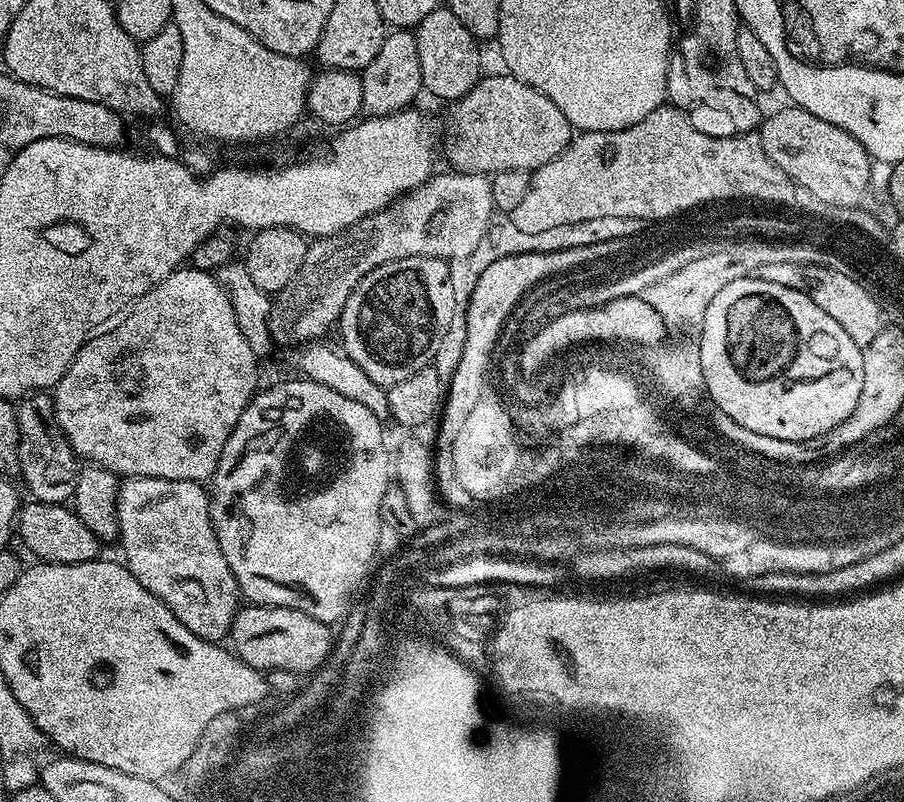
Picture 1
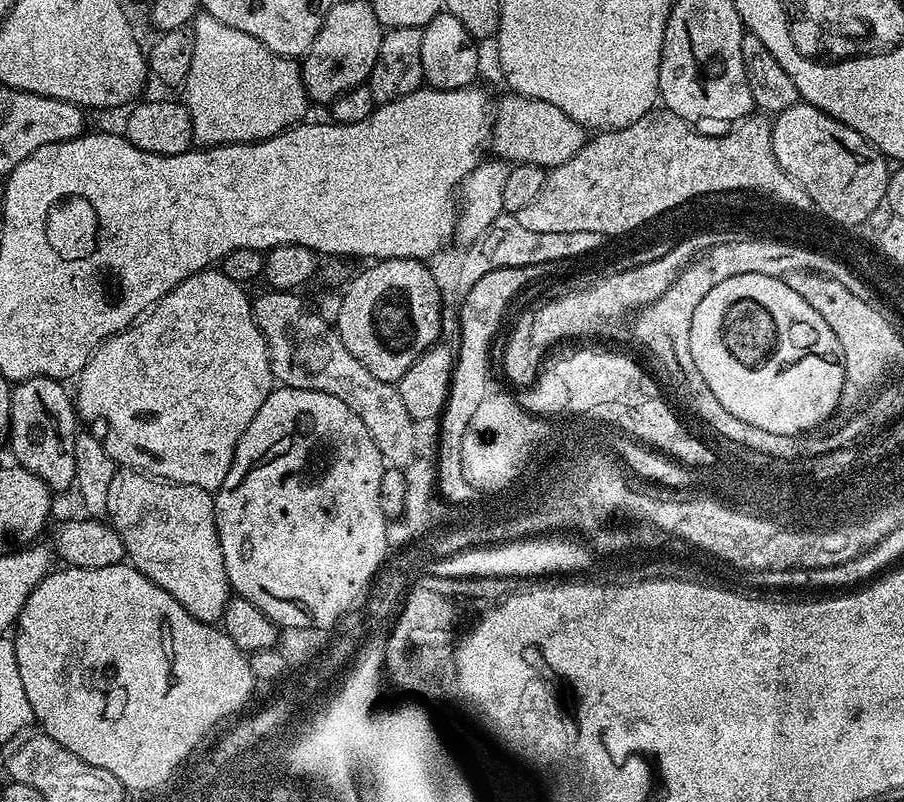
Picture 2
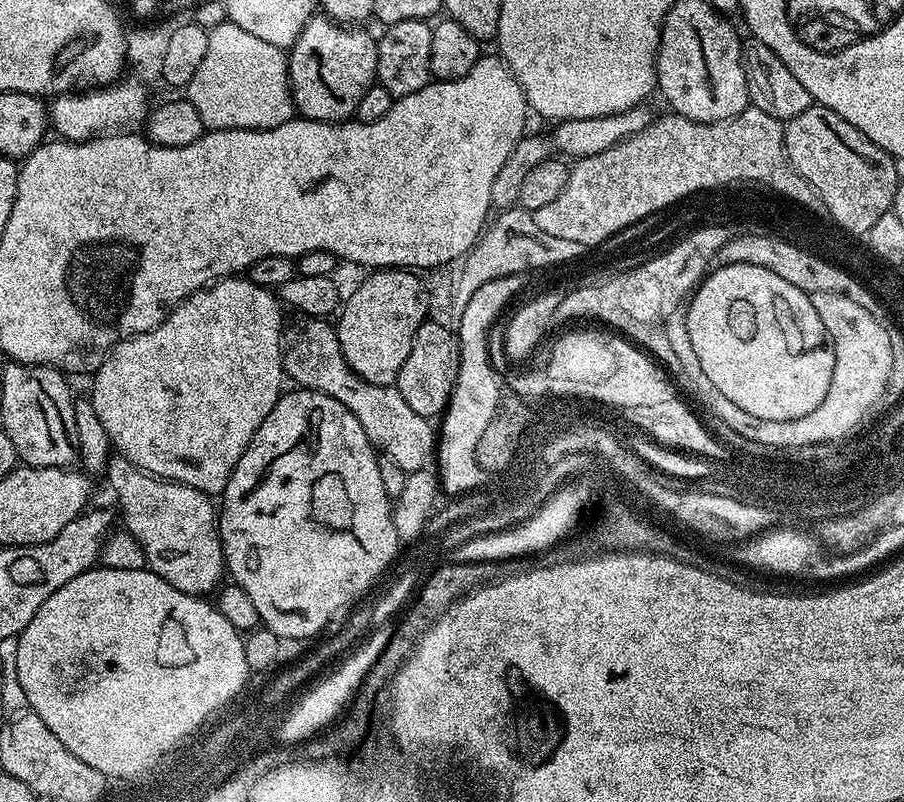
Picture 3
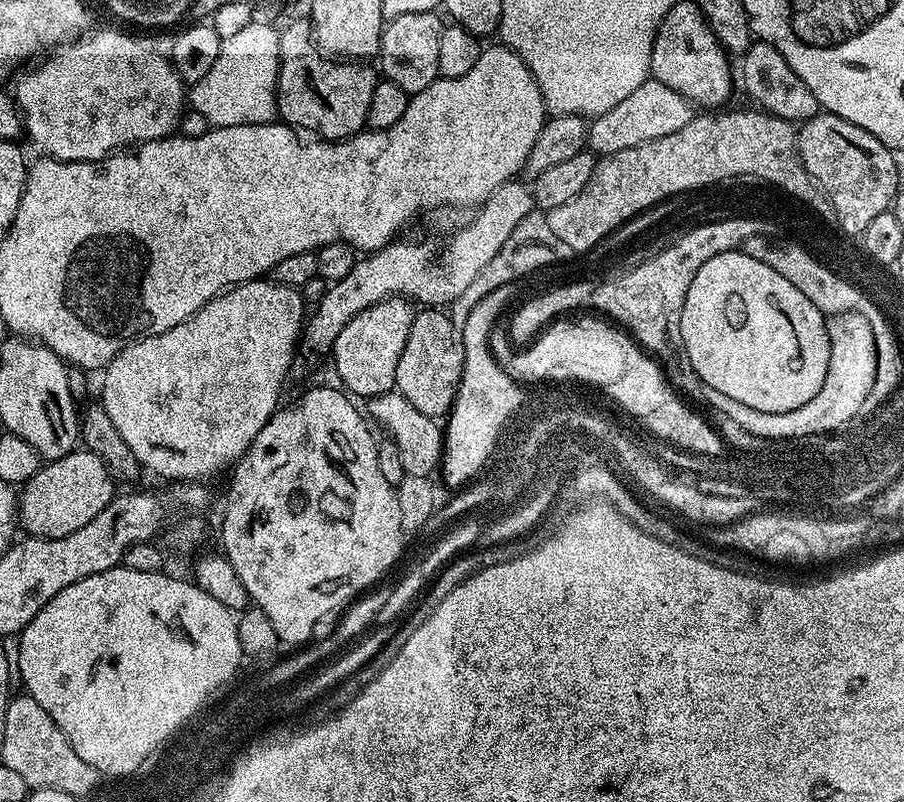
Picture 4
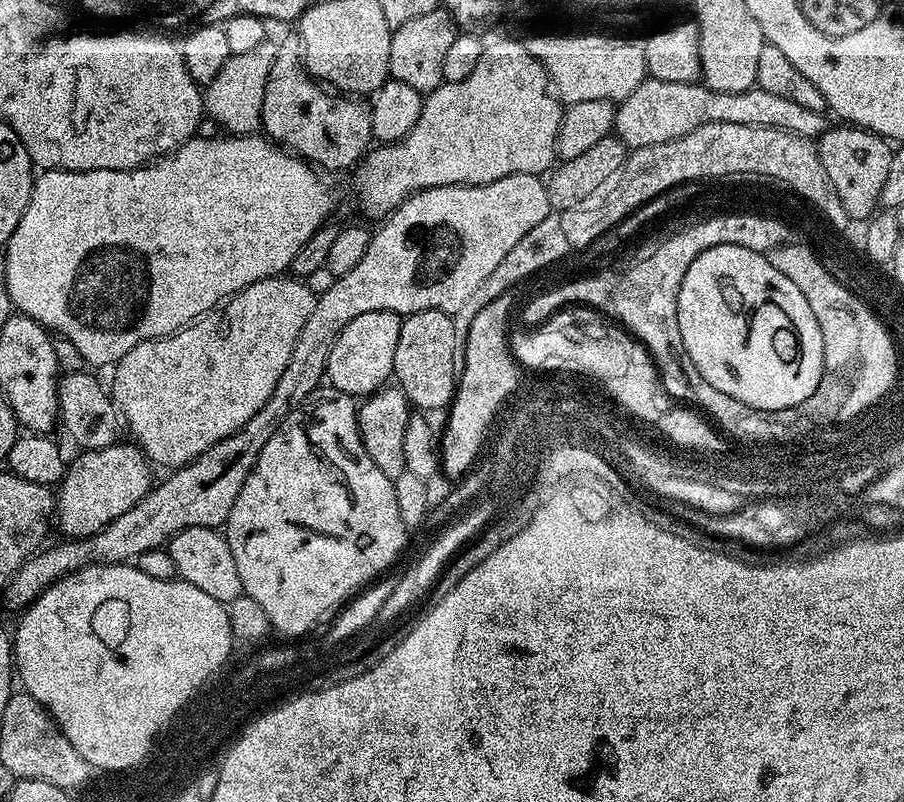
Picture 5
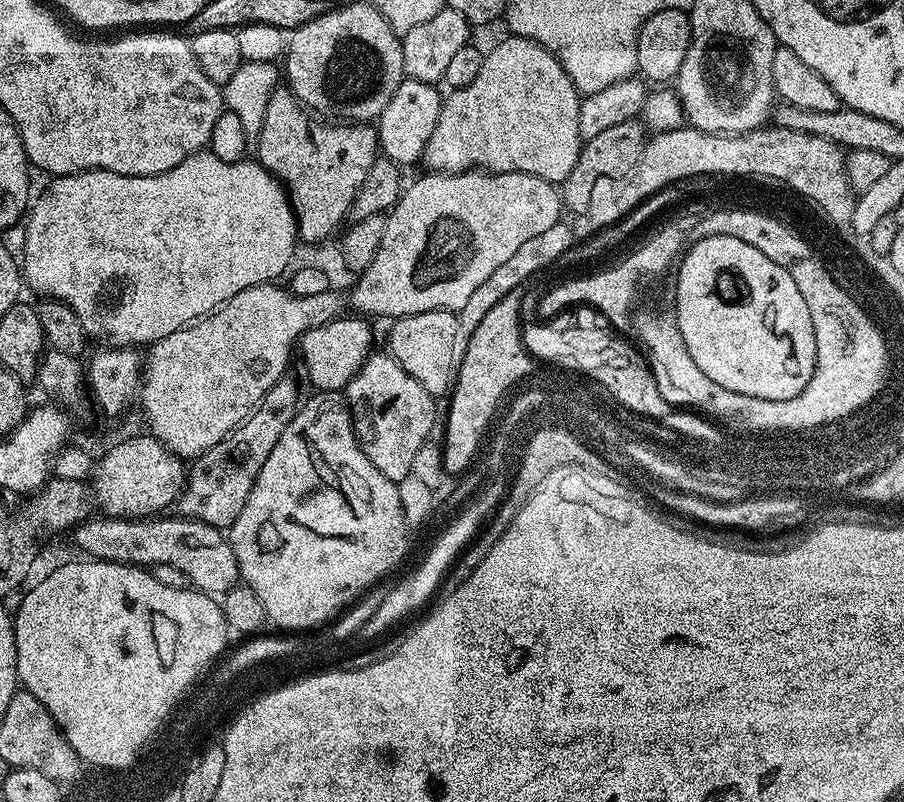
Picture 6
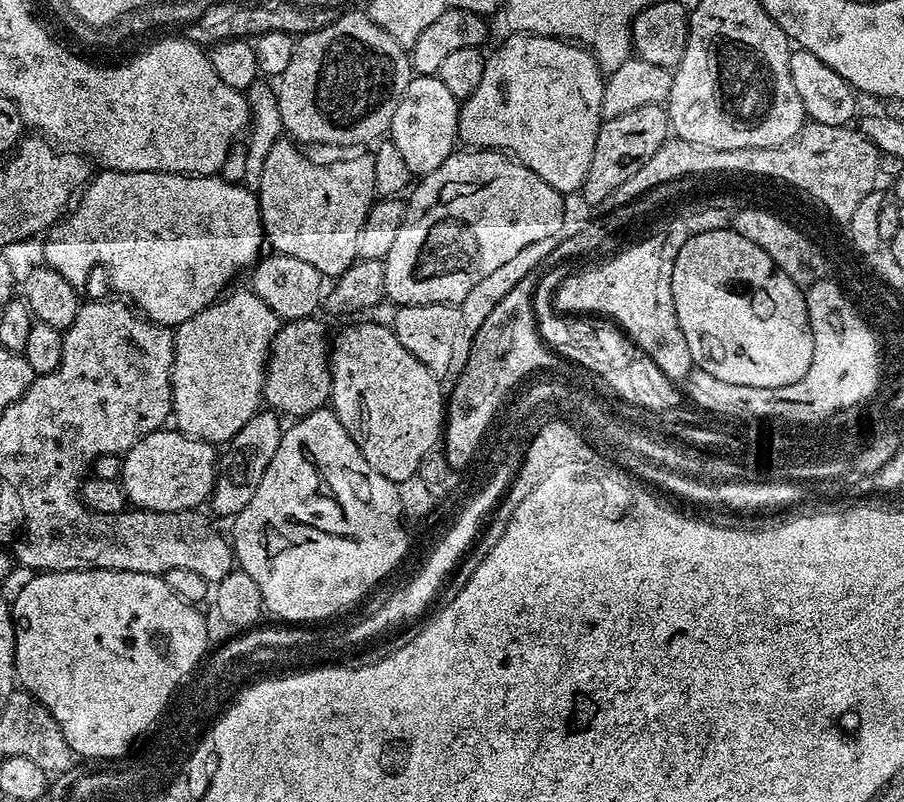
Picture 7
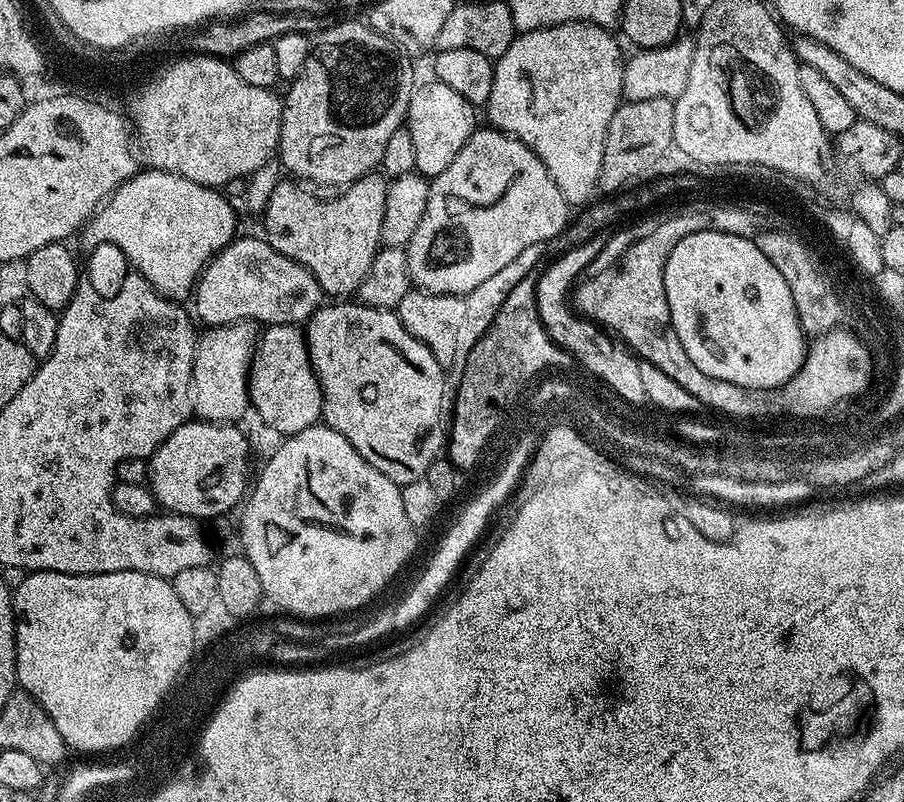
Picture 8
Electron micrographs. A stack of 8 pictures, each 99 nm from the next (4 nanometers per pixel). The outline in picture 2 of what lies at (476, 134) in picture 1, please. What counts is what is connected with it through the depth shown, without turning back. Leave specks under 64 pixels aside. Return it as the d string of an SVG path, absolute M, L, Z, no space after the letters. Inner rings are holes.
M507 94L494 108L494 123L490 137L491 147L496 147L499 159L518 164L537 164L539 168L551 170L562 162L570 162L578 150L582 150L586 139L583 124L574 122L570 114L562 114L558 106L550 102L535 100L529 96Z

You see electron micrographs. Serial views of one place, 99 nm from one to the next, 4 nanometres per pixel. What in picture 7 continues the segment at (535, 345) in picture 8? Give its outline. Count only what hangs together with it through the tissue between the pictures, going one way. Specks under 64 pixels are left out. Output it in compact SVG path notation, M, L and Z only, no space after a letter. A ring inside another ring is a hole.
M539 271L526 274L514 290L494 306L494 311L478 326L478 330L472 335L470 354L466 358L466 366L460 375L455 377L456 384L450 388L450 395L446 400L446 455L450 466L465 464L468 456L472 456L472 448L476 448L476 440L479 438L485 425L494 410L498 410L500 400L506 395L506 390L518 382L518 378L524 376L524 372L534 370L538 366L557 366L558 356L553 352L544 339L540 337L540 331L536 325L536 311L532 299L537 296L540 284Z

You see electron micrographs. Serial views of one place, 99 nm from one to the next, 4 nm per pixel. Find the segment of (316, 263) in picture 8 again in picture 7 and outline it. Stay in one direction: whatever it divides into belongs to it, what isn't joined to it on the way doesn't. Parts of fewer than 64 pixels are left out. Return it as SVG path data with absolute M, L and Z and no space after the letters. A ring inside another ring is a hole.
M291 138L270 146L258 189L260 221L271 251L308 262L324 278L338 278L358 259L359 235L378 197L372 156L315 164Z

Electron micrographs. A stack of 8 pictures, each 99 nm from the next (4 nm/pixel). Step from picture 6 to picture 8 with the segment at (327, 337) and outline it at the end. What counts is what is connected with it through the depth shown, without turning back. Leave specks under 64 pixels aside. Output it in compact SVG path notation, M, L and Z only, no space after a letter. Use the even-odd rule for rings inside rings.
M274 324L263 331L259 333L252 368L248 372L248 399L261 422L287 438L321 419L324 395L320 380L312 371L305 329L295 324Z

